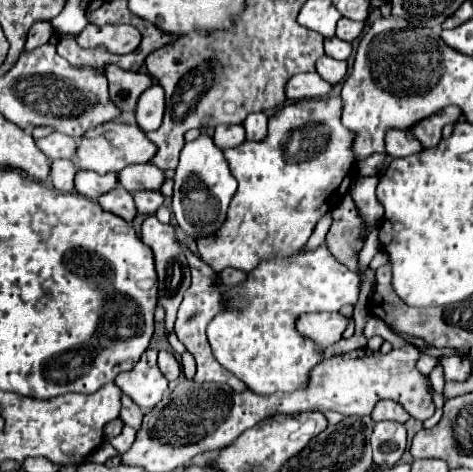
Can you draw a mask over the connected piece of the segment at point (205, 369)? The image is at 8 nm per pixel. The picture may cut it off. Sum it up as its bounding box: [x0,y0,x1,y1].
[175,247,247,391]

